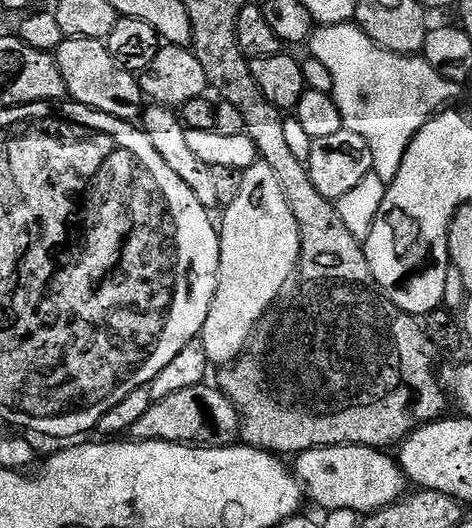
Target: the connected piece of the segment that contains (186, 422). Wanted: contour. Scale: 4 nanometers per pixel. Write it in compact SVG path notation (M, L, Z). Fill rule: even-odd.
M204 382L189 386L189 390L180 390L178 394L169 394L169 398L154 401L149 410L137 422L133 422L129 436L132 440L164 440L174 444L194 444L196 446L226 446L234 444L241 436L241 421L235 403L218 386Z

